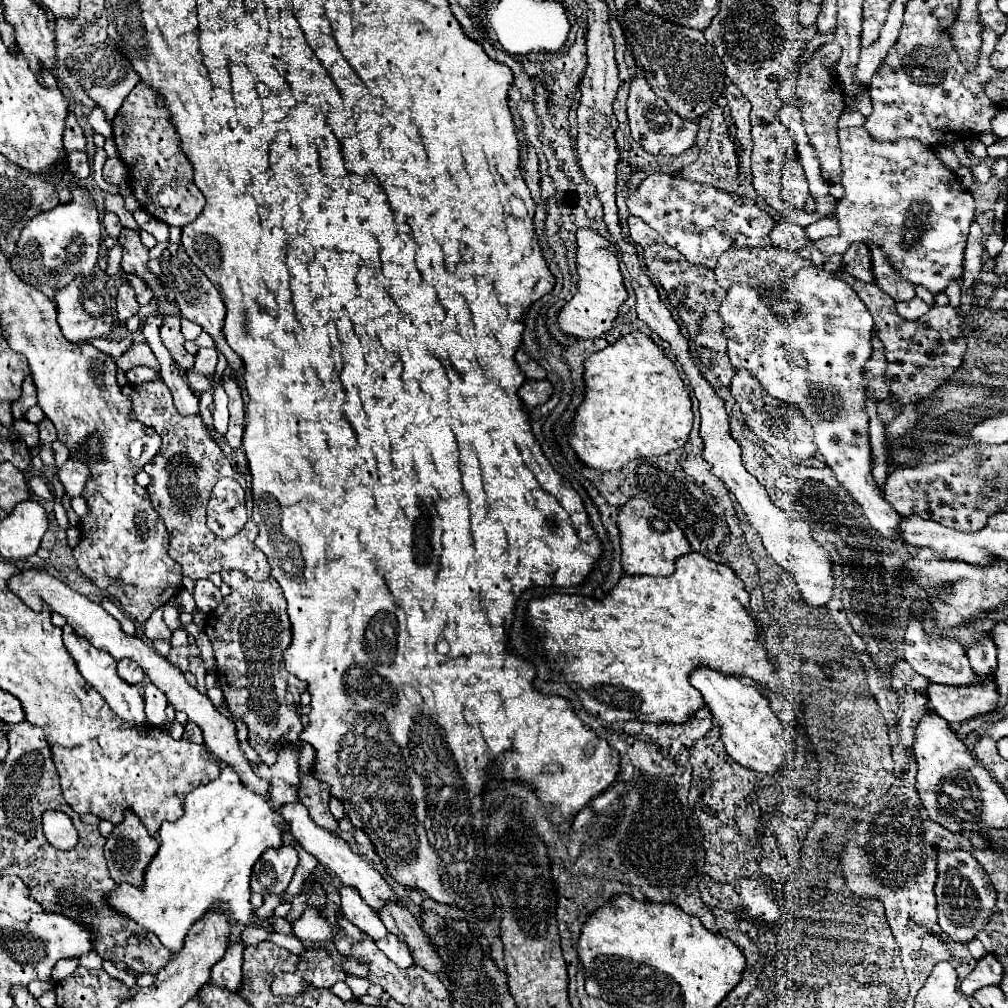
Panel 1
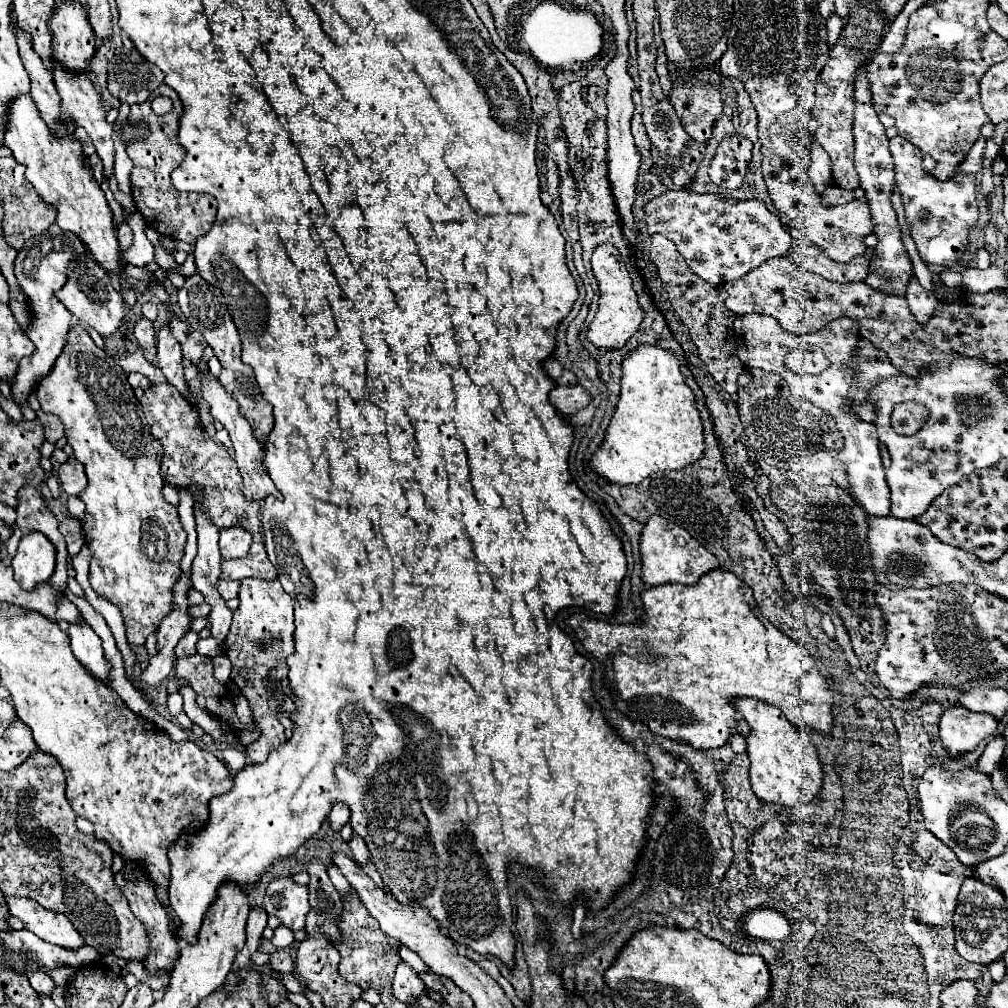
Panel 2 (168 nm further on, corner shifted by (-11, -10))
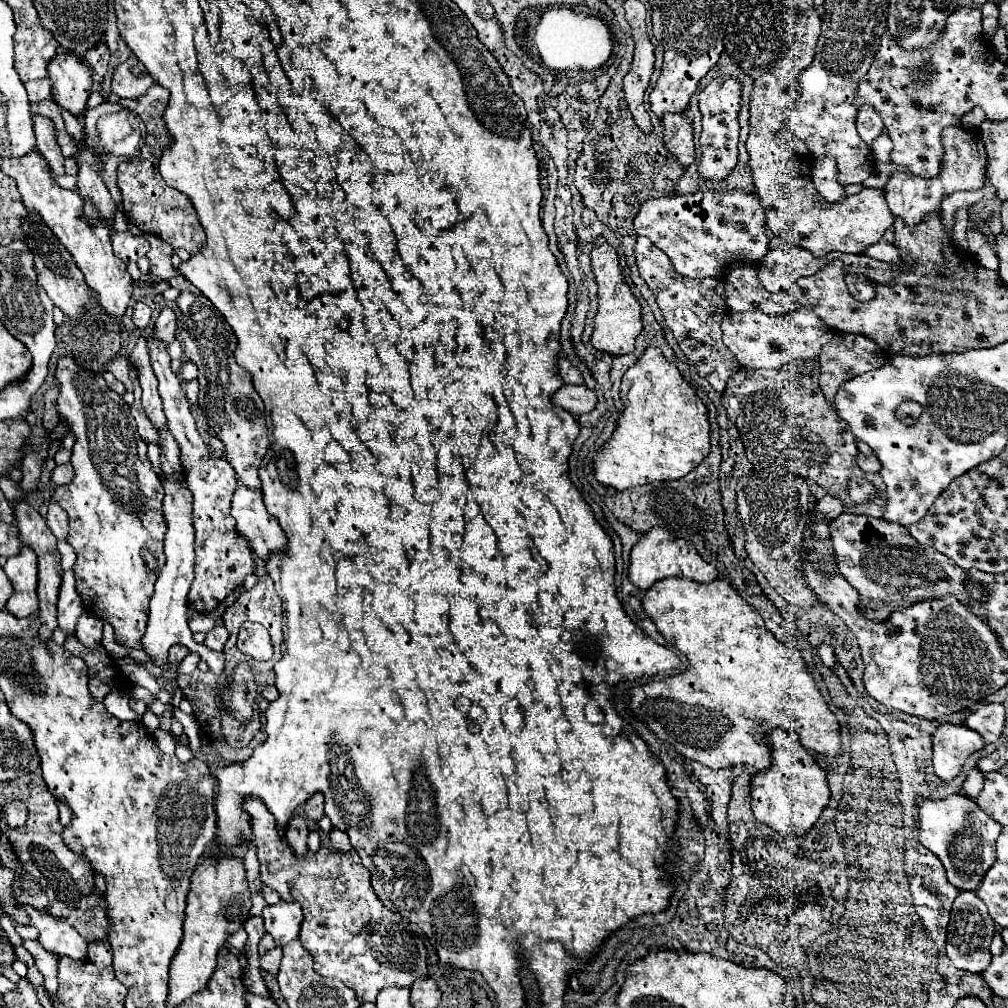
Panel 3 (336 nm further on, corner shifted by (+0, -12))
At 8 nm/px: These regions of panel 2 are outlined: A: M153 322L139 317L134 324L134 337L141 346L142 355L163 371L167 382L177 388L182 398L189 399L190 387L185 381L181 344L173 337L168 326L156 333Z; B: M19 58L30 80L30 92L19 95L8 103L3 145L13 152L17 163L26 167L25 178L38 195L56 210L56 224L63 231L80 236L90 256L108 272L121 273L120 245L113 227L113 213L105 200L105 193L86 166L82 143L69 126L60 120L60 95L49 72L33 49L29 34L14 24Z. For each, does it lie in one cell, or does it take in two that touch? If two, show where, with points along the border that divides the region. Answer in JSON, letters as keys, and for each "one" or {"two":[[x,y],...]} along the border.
{"A":{"two":[[156,333],[155,358],[158,365]]},"B":{"two":[[30,92],[30,96],[41,118],[53,133],[58,137],[62,137],[70,130]]}}

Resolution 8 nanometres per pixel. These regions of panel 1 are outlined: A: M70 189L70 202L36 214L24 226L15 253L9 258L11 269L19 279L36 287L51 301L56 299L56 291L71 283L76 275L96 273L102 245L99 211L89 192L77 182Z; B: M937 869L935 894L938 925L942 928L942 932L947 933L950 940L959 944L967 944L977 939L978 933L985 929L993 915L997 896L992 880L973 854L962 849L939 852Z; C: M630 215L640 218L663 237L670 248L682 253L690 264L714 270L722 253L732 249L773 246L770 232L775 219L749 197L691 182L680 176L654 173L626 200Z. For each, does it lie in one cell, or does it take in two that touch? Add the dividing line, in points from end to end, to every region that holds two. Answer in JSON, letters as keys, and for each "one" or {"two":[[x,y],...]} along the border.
{"A":"one","B":"one","C":"one"}

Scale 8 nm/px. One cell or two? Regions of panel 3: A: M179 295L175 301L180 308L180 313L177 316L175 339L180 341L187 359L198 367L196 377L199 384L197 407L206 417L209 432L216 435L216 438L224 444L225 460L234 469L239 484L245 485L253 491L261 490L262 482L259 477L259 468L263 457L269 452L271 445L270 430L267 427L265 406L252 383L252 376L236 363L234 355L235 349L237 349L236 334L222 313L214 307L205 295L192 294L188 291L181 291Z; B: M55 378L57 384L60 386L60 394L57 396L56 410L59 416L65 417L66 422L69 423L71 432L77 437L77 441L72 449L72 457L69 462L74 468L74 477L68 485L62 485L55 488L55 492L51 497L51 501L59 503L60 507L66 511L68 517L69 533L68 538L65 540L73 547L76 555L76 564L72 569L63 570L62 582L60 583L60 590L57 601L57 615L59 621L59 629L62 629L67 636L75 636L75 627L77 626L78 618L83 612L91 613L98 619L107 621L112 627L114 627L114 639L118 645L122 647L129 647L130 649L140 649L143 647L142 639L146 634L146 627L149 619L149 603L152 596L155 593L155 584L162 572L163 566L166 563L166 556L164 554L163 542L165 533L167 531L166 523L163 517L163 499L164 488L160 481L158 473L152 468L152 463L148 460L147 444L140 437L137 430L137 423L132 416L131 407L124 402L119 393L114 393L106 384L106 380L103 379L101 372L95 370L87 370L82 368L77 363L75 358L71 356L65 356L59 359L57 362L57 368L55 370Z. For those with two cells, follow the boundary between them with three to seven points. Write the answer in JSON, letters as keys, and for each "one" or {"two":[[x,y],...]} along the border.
{"A":"one","B":{"two":[[73,569],[75,588],[85,611]]}}

